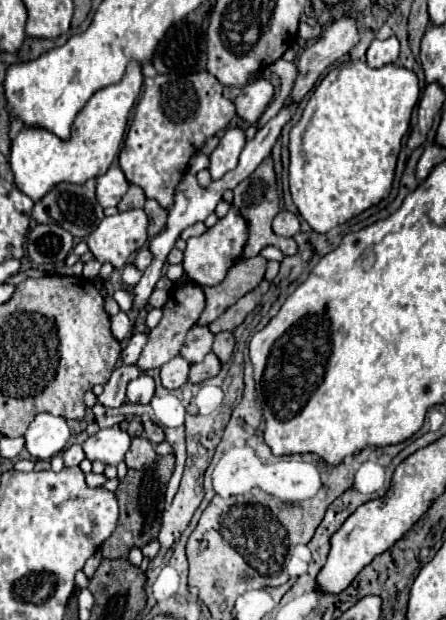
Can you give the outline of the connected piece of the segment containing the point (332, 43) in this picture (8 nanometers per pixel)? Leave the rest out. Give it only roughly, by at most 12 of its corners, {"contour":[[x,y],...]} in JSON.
{"contour":[[343,16],[299,56],[289,100],[299,102],[323,70],[359,42],[359,24]]}

